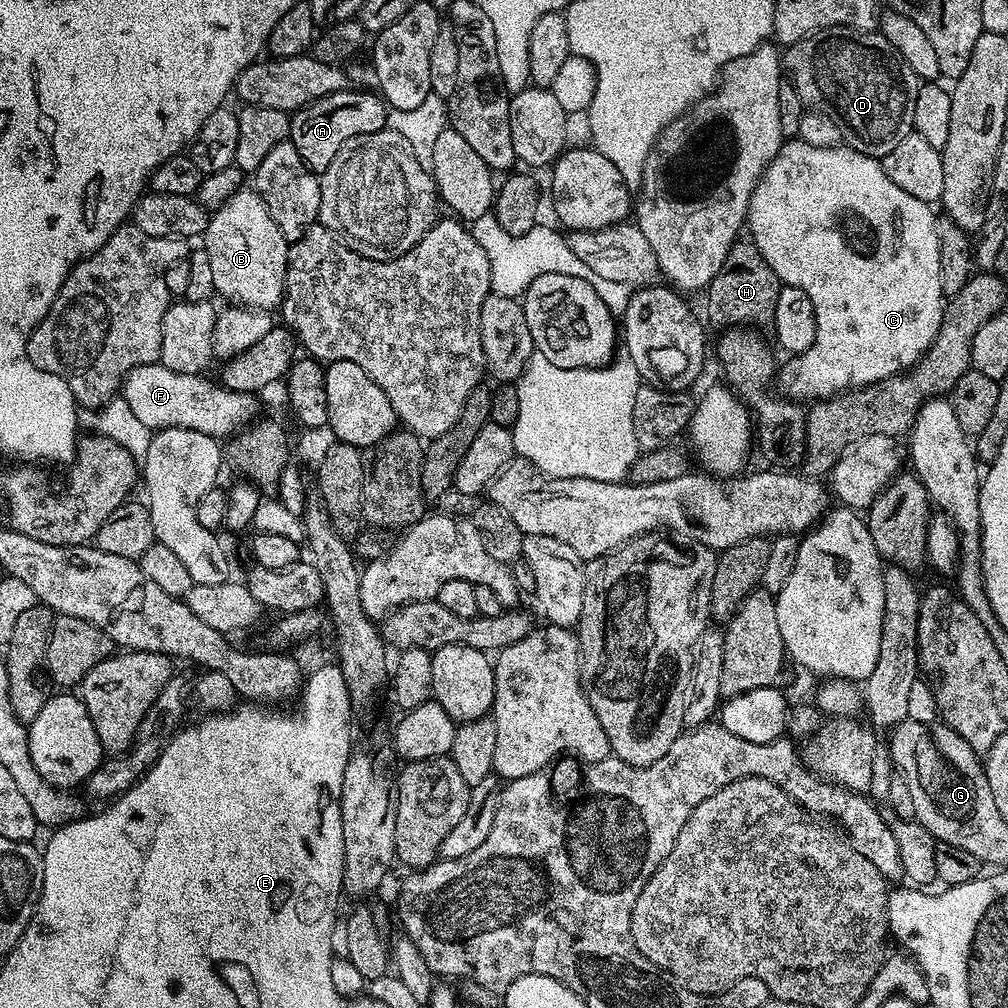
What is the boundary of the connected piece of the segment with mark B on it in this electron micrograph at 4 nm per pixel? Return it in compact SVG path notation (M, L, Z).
M241 190L221 208L215 209L208 217L208 229L202 237L202 250L210 258L210 270L214 277L215 295L225 296L225 301L236 306L259 308L261 310L279 309L284 299L286 274L288 273L288 250L290 241L278 230L278 222L270 218L266 202L255 190Z

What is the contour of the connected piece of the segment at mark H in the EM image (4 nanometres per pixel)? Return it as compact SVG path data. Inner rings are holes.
M740 238L726 254L722 270L708 284L708 316L717 324L717 329L754 328L767 329L774 318L778 306L778 294L781 290L779 278L774 274L770 262L762 258L758 246L751 239Z

